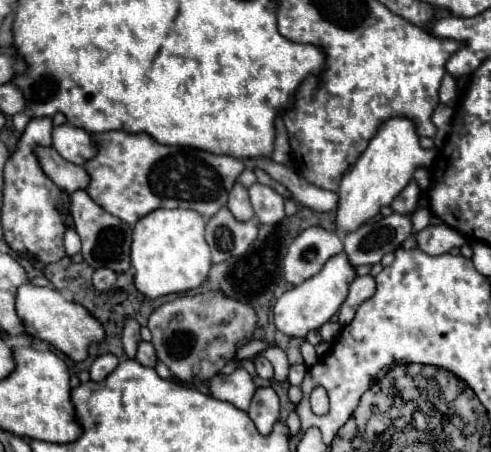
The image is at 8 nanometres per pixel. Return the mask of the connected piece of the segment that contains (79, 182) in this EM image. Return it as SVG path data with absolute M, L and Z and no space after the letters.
M37 146L33 152L35 152L45 176L49 176L61 190L71 194L79 188L87 188L89 176L83 166L75 166L75 164L67 162L51 146Z

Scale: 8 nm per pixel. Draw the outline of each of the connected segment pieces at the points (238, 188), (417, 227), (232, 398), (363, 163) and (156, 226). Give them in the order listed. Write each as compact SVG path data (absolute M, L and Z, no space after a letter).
M235 182L233 190L229 192L229 202L227 202L227 208L233 212L233 216L241 222L245 220L253 220L253 208L251 208L251 202L249 202L249 194L247 194L247 188L243 188L241 184Z
M419 208L419 210L415 212L415 216L413 216L413 230L415 230L415 232L421 232L421 230L429 224L429 216L431 216L429 210Z
M237 368L231 374L217 374L209 380L209 392L217 400L231 402L233 406L247 410L251 396L255 394L257 386L253 384L251 376L245 368Z
M391 118L383 122L377 134L371 138L367 150L347 170L339 186L339 206L335 210L335 226L339 234L349 234L361 228L361 224L375 218L383 206L389 206L393 198L407 186L413 170L419 166L431 166L437 150L423 150L415 124L409 118Z
M159 208L143 216L133 228L131 266L135 268L135 288L149 298L197 288L211 268L211 252L205 242L205 218L181 208Z

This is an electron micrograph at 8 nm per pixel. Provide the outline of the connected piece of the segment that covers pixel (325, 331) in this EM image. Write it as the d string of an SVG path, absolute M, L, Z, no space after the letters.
M327 322L325 326L321 326L319 334L321 334L321 338L323 338L323 340L333 342L333 340L337 338L337 332L339 332L339 330L341 330L341 326L339 326L337 322Z

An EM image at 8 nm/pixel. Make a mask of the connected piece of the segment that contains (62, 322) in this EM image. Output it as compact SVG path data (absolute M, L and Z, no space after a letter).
M23 284L17 290L15 308L17 308L19 318L23 320L25 330L31 336L49 342L51 346L61 350L65 356L69 356L73 362L83 362L87 358L89 346L105 340L105 326L85 306L81 306L73 300L65 300L63 294L55 288Z

